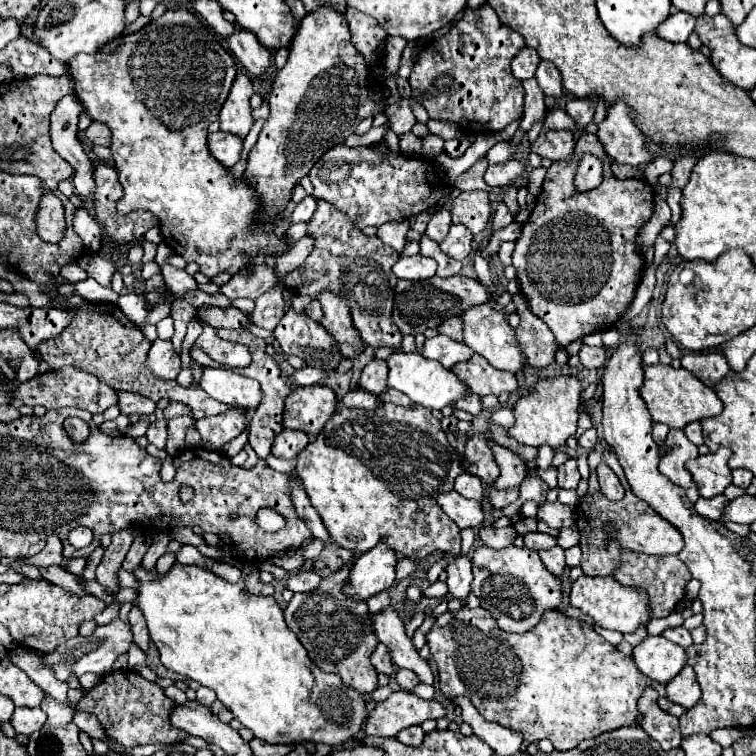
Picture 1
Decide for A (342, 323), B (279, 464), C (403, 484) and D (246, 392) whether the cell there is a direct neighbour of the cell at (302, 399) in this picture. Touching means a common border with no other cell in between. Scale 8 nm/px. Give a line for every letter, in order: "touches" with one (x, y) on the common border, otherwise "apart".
A: apart
B: apart
C: touches (325, 423)
D: apart

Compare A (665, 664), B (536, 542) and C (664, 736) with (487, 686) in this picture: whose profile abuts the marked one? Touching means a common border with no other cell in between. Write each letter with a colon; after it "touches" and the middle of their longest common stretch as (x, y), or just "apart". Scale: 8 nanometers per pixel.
A: touches (639, 669)
B: apart
C: touches (637, 704)

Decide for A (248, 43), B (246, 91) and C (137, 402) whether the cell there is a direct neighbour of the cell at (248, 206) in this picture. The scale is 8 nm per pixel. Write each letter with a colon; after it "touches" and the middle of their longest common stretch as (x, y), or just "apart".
A: touches (230, 53)
B: touches (227, 94)
C: apart

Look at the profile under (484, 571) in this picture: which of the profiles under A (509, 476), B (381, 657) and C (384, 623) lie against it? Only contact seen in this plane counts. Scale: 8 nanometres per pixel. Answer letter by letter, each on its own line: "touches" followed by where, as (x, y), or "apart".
A: apart
B: apart
C: apart

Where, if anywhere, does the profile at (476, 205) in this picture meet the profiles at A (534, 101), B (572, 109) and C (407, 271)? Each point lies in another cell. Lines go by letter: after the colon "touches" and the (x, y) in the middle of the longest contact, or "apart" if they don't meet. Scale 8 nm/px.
A: apart
B: apart
C: apart

